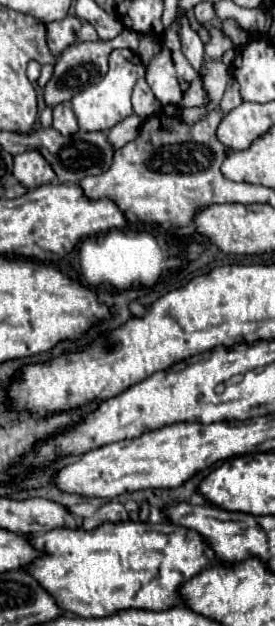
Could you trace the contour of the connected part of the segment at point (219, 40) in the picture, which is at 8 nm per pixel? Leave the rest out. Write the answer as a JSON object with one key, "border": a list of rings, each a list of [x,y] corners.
{"border":[[[192,20],[191,27],[196,31],[200,31],[204,27],[208,31],[210,39],[208,39],[208,43],[204,43],[204,51],[210,59],[220,59],[224,55],[224,51],[234,47],[234,43],[230,43],[230,39],[226,39],[226,35],[222,35],[220,27],[212,27],[212,25],[206,27],[206,25],[200,25],[196,20]]]}

